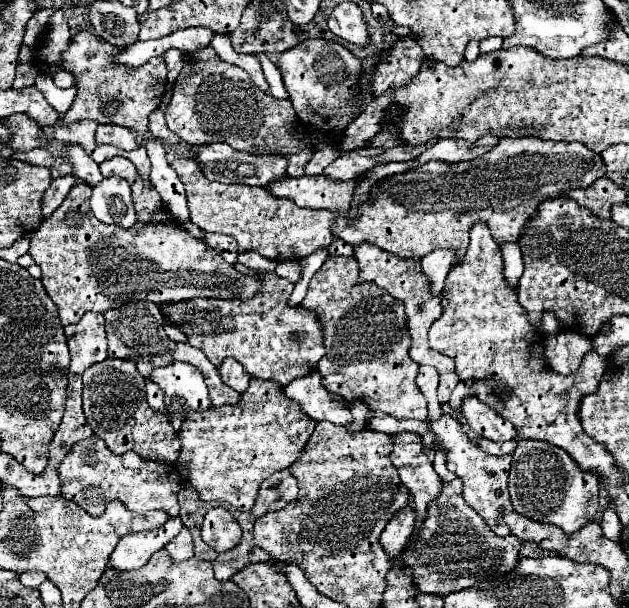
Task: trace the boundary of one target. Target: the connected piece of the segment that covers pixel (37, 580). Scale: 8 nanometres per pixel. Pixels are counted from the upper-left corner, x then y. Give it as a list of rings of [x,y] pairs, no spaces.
[[[27,571],[27,573],[21,573],[19,579],[21,579],[21,583],[23,583],[25,587],[39,587],[39,585],[47,579],[47,575],[37,573],[37,571],[31,571],[31,573]]]

